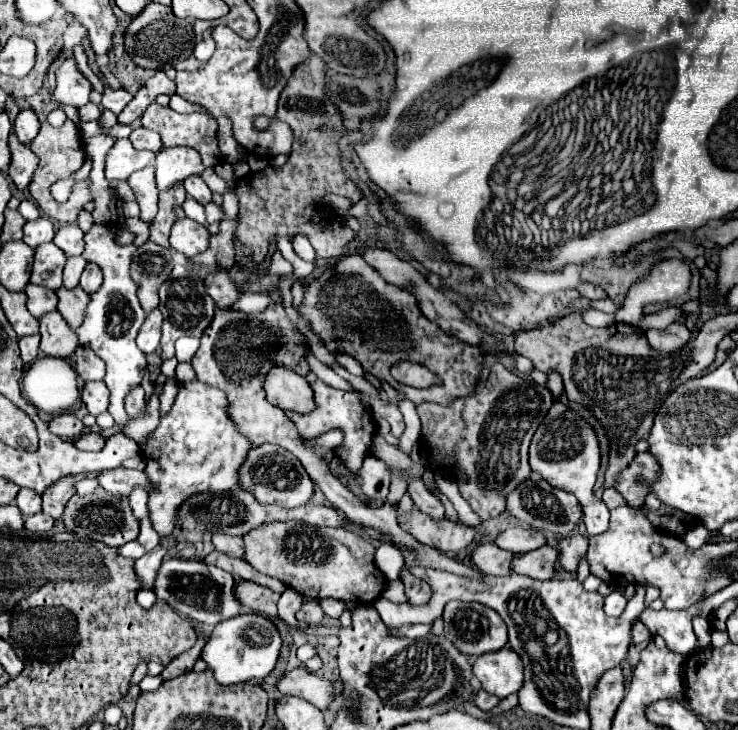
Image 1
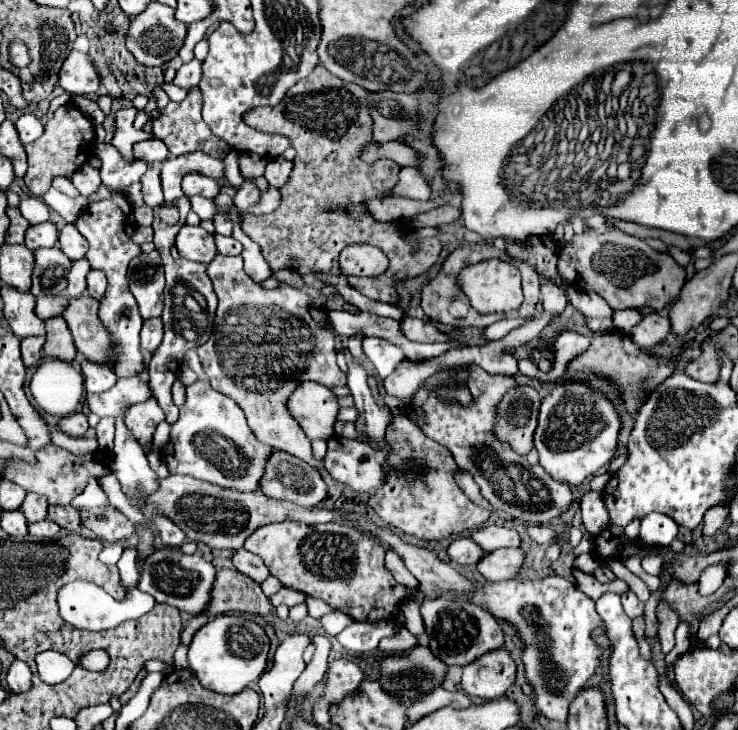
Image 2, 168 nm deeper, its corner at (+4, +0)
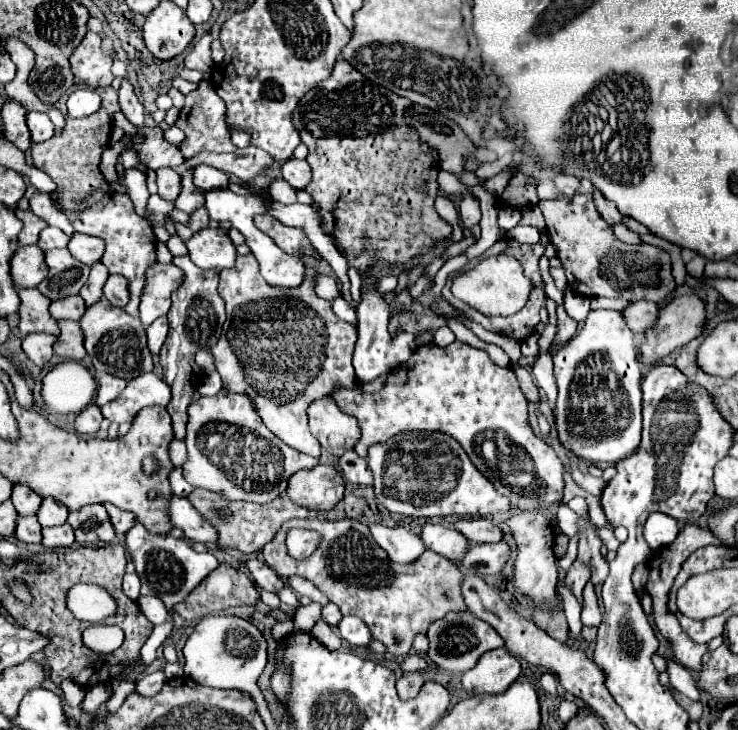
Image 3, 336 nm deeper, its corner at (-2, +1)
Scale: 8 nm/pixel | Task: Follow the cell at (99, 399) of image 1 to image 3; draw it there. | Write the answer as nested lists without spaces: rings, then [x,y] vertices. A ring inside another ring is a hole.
[[[142,373],[140,377],[128,381],[120,397],[102,407],[102,415],[112,423],[124,423],[132,419],[140,409],[160,405],[166,407],[172,399],[170,387],[156,373]]]

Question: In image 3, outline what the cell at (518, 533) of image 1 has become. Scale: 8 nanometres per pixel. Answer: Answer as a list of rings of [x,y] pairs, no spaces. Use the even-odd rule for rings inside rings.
[[[484,517],[460,519],[454,523],[456,531],[460,531],[470,543],[496,543],[502,541],[502,531]]]

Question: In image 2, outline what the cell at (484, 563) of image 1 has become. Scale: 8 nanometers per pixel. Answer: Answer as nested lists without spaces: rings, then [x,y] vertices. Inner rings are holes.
[[[460,536],[456,538],[450,546],[448,546],[448,556],[452,562],[460,564],[460,566],[476,566],[478,564],[478,558],[482,558],[482,554],[486,554],[474,540],[466,538],[466,536]]]

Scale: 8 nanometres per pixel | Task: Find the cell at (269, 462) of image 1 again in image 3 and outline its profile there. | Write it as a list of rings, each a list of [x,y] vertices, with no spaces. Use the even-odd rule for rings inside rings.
[[[316,465],[312,471],[298,471],[290,477],[288,481],[288,489],[286,489],[288,497],[306,507],[306,509],[332,509],[336,503],[342,501],[344,497],[344,479],[342,475],[332,467],[332,465]]]

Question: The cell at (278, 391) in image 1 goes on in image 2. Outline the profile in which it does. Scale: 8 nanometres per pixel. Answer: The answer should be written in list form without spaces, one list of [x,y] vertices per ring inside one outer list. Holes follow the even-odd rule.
[[[300,382],[290,394],[286,406],[310,440],[328,440],[334,436],[338,404],[326,386],[316,382]]]

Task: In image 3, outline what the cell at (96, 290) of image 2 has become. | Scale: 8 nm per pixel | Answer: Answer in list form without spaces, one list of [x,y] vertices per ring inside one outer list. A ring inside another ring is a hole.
[[[110,275],[106,285],[104,285],[104,297],[114,305],[114,307],[126,307],[130,301],[130,293],[128,293],[128,281],[124,281],[124,277],[120,275]]]

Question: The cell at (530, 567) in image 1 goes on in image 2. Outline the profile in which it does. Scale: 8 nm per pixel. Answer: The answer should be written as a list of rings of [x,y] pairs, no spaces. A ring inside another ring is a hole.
[[[500,548],[492,554],[486,554],[476,566],[486,580],[510,580],[518,576],[526,560],[522,548]]]

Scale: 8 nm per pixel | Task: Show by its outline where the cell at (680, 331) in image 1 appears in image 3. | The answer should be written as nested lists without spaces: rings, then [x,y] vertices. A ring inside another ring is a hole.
[[[634,301],[628,307],[624,307],[620,313],[622,313],[628,329],[632,329],[632,333],[640,335],[656,321],[658,305],[652,301]]]

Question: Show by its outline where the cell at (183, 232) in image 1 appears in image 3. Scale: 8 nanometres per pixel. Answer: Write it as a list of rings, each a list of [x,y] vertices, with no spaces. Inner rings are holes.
[[[202,229],[186,245],[190,259],[200,269],[228,269],[236,263],[236,247],[226,229]]]

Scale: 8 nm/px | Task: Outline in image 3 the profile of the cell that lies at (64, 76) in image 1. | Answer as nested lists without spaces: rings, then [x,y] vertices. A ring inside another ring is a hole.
[[[88,31],[82,43],[76,47],[76,51],[70,57],[72,73],[76,75],[76,79],[86,83],[92,89],[108,87],[114,79],[110,71],[114,57],[104,53],[100,45],[102,45],[102,37],[98,33]]]

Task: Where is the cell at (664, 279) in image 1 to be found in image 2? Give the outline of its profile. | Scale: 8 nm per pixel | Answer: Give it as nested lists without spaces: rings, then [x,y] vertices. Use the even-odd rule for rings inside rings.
[[[568,288],[566,294],[568,294],[572,306],[576,310],[580,310],[584,316],[590,316],[590,318],[612,318],[612,314],[614,314],[614,310],[606,304],[606,300],[600,298],[594,292]]]

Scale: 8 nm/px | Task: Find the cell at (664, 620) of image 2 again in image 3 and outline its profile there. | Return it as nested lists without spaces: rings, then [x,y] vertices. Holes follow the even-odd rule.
[[[668,661],[668,675],[670,675],[670,685],[674,689],[688,695],[692,701],[700,699],[700,689],[692,677],[692,671],[688,671],[686,667],[682,667],[676,661]]]

